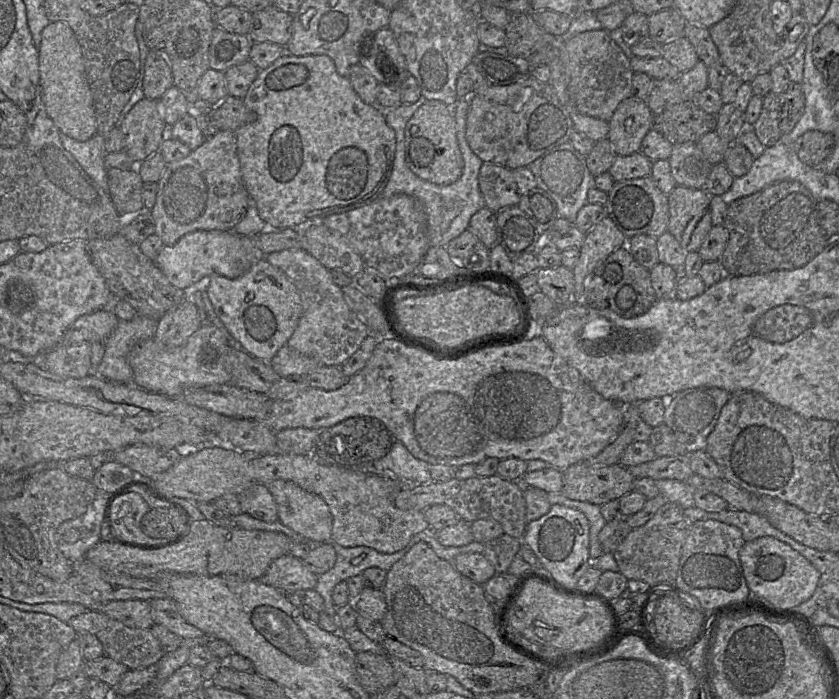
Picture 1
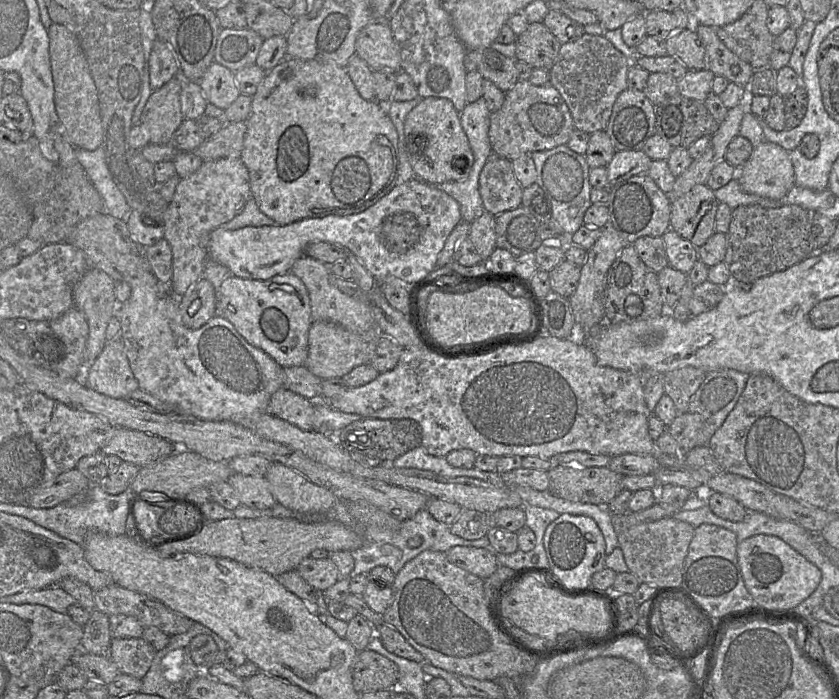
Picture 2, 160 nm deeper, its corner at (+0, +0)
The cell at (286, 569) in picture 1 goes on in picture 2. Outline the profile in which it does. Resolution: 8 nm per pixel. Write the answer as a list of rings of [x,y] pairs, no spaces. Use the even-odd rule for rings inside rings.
[[[329,557],[325,559],[304,558],[296,570],[309,585],[320,592],[324,592],[340,579],[337,566]]]

